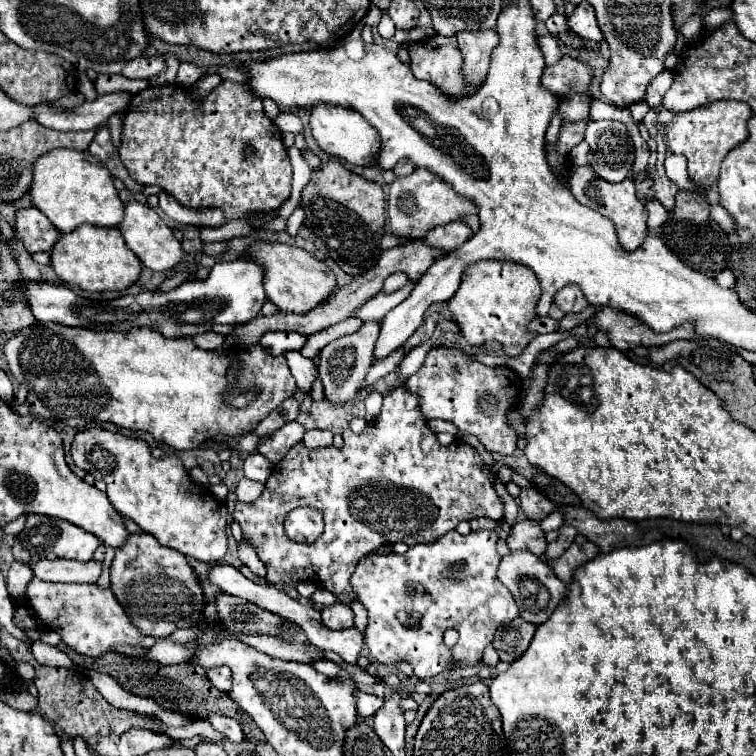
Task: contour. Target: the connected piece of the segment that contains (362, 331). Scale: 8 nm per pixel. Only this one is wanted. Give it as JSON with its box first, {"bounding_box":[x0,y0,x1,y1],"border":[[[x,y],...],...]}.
{"bounding_box":[318,321,382,407],"border":[[[366,321],[356,333],[344,335],[332,343],[328,343],[324,349],[318,351],[318,373],[324,385],[324,393],[330,399],[334,407],[340,407],[344,403],[352,403],[352,399],[358,395],[358,387],[364,381],[370,365],[372,365],[372,351],[378,339],[378,329],[382,321]]]}

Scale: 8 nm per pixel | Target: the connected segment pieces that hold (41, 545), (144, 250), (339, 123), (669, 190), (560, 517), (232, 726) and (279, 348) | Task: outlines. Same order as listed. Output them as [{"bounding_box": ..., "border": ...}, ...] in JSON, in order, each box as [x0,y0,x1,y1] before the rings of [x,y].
[{"bounding_box":[20,515,100,561],"border":[[[28,515],[26,525],[20,533],[22,547],[40,553],[40,549],[56,553],[56,557],[62,559],[76,559],[76,561],[90,561],[96,547],[100,545],[98,537],[92,533],[64,521],[64,519],[52,519],[46,515]]]},{"bounding_box":[120,201,182,271],"border":[[[130,201],[126,203],[124,209],[124,221],[120,223],[120,231],[126,239],[128,249],[132,249],[136,253],[136,257],[152,271],[168,271],[172,267],[176,267],[182,261],[182,245],[180,241],[174,237],[172,229],[168,227],[168,223],[156,215],[156,211],[152,207],[146,207],[138,201]]]},{"bounding_box":[310,103,382,167],"border":[[[326,103],[316,105],[310,115],[310,129],[312,129],[316,143],[326,153],[330,153],[338,159],[344,159],[352,165],[372,167],[378,157],[378,149],[382,149],[382,141],[378,141],[376,129],[360,113],[354,113],[352,109],[346,109],[346,107],[326,105]]]},{"bounding_box":[652,143,678,211],"border":[[[660,143],[658,145],[658,161],[656,161],[656,171],[652,173],[654,179],[654,191],[658,201],[666,207],[668,211],[674,209],[674,195],[678,193],[676,185],[666,177],[664,173],[664,159],[666,159],[666,145]]]},{"bounding_box":[540,511,564,531],"border":[[[552,511],[546,519],[542,519],[542,521],[540,521],[540,525],[542,525],[542,529],[544,529],[544,531],[558,529],[562,523],[564,523],[564,513],[562,513],[562,511]]]},{"bounding_box":[208,713,244,743],"border":[[[214,713],[214,717],[208,717],[208,721],[212,723],[212,727],[216,731],[220,731],[228,741],[232,743],[240,743],[244,741],[244,733],[242,733],[242,727],[236,719],[230,719],[226,715],[220,715],[220,713]]]},{"bounding_box":[260,331,306,355],"border":[[[268,331],[262,335],[260,345],[270,353],[270,355],[282,355],[286,351],[298,351],[306,343],[306,337],[294,331]]]}]

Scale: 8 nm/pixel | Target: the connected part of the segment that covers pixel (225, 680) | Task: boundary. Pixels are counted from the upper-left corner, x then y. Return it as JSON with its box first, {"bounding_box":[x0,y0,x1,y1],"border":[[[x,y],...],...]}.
{"bounding_box":[206,667,232,691],"border":[[[214,667],[214,669],[208,669],[206,671],[210,683],[220,689],[220,691],[230,691],[232,687],[232,677],[230,677],[230,669],[226,667]]]}

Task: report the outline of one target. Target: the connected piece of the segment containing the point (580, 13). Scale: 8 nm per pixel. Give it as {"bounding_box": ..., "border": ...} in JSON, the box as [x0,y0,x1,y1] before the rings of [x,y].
{"bounding_box":[568,1,604,43],"border":[[[588,1],[580,3],[580,5],[574,9],[574,13],[568,17],[568,25],[570,25],[570,29],[572,29],[576,35],[580,35],[582,39],[590,39],[590,41],[596,41],[596,43],[600,43],[600,41],[604,39],[600,27],[598,27],[598,23],[596,23],[594,9],[592,9],[592,5],[590,5]]]}

